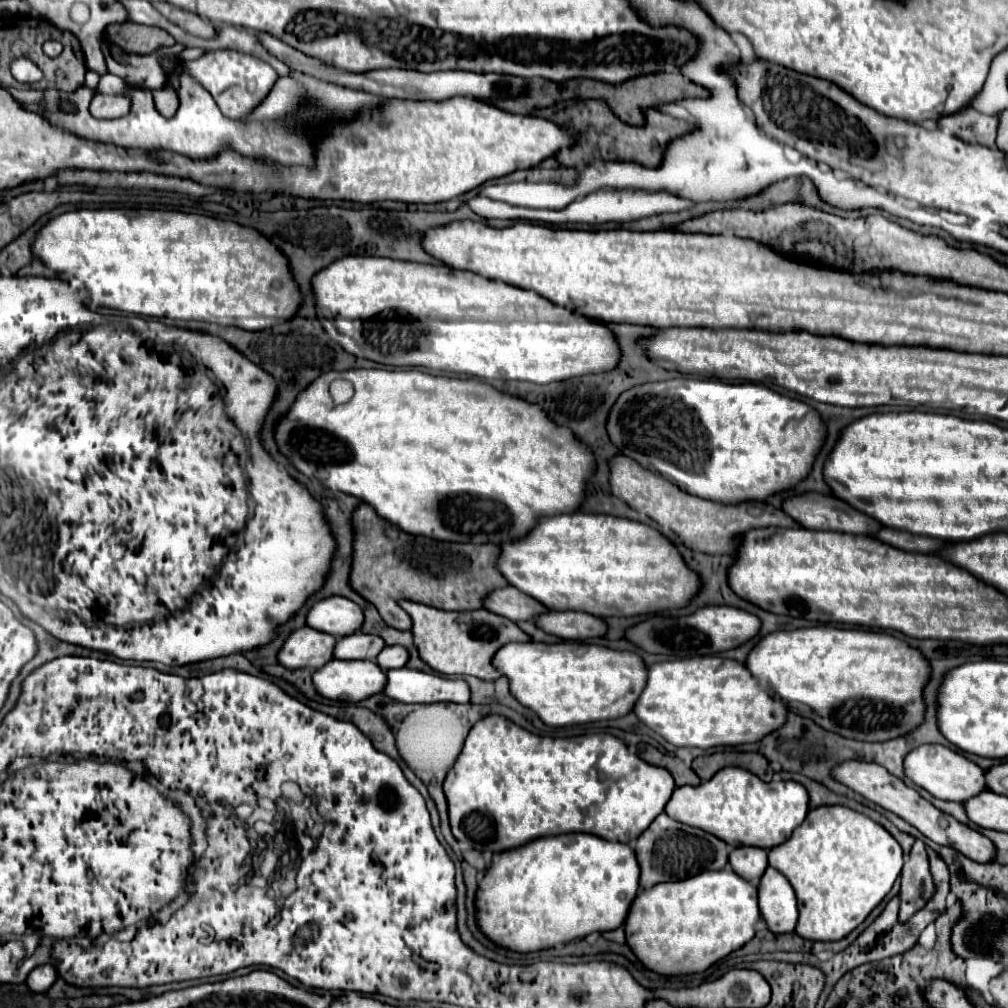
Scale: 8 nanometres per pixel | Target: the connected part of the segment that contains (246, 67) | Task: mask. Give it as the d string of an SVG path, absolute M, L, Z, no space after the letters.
M233 50L207 52L201 58L187 62L187 68L189 68L191 76L207 92L211 92L219 110L223 114L227 114L227 118L231 118L231 120L243 120L269 94L271 86L279 78L277 72L269 64L265 64L265 62L253 58L253 56L233 52Z

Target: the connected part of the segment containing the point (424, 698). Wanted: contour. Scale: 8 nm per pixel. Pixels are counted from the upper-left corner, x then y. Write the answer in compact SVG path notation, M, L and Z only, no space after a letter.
M397 668L397 670L389 670L387 672L387 688L385 688L385 696L397 700L397 702L405 702L405 704L433 704L433 702L457 702L457 704L467 704L471 700L471 692L465 680L457 678L457 680L449 680L449 678L441 678L437 674L427 674L421 670L411 670L411 668Z

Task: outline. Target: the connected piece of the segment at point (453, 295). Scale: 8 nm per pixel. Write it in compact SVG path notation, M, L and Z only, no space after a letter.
M345 256L313 276L313 290L317 298L317 318L331 340L359 358L385 366L429 368L485 380L499 378L549 384L607 372L619 364L619 344L603 322L575 314L543 296L539 298L531 290L501 280L489 280L475 272L379 256Z

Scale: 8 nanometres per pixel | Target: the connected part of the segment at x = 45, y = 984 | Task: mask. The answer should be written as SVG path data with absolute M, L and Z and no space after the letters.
M43 964L43 966L37 966L27 976L25 984L27 988L31 988L31 992L47 992L55 980L57 980L57 970L51 964Z

